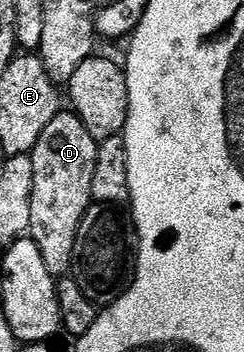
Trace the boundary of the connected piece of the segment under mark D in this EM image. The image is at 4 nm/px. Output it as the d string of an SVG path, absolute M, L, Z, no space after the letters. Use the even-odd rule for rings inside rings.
M61 111L54 119L50 119L50 127L42 131L38 143L30 154L34 163L34 191L30 199L30 236L42 251L42 259L46 259L46 267L57 279L63 278L73 268L80 224L87 215L88 208L94 204L92 184L97 148L98 142L91 137L82 119L72 111Z

